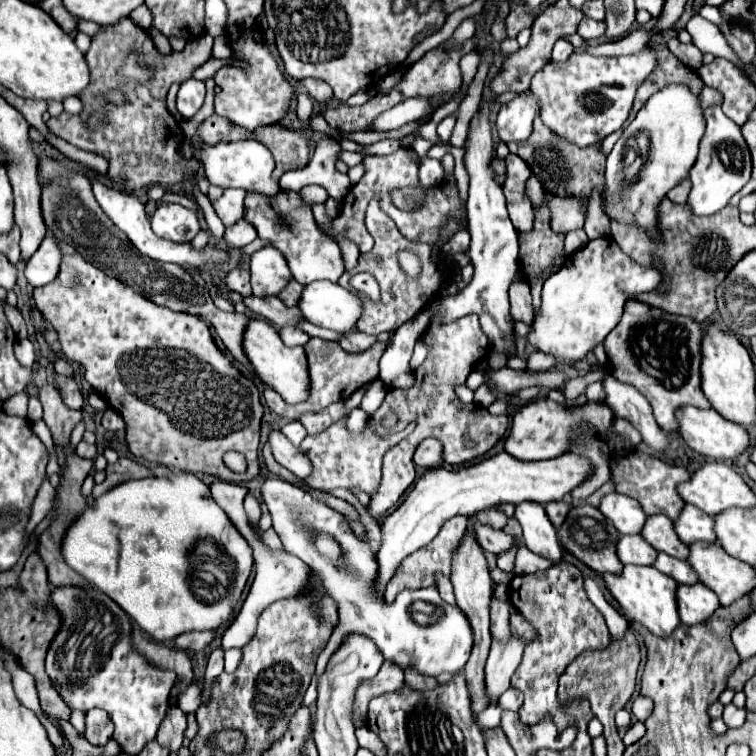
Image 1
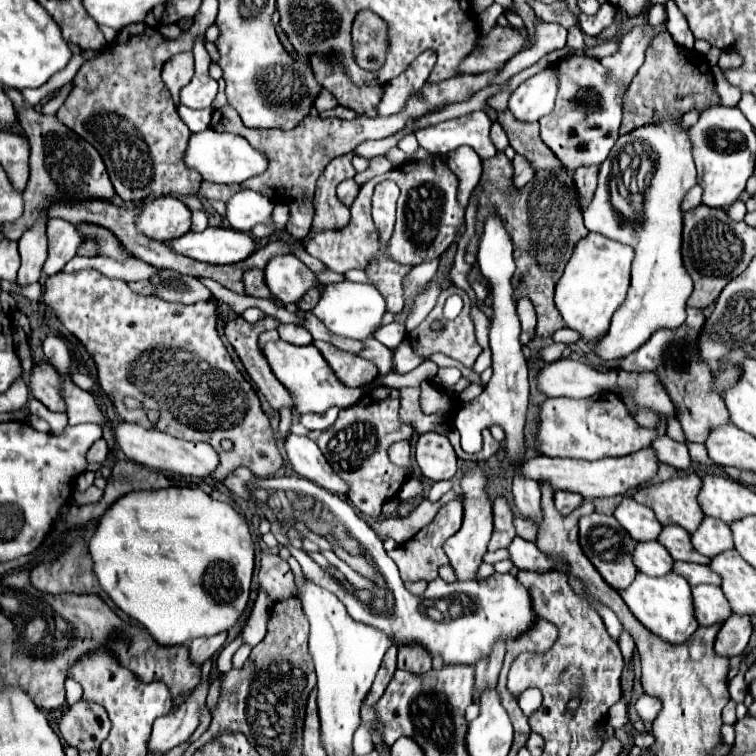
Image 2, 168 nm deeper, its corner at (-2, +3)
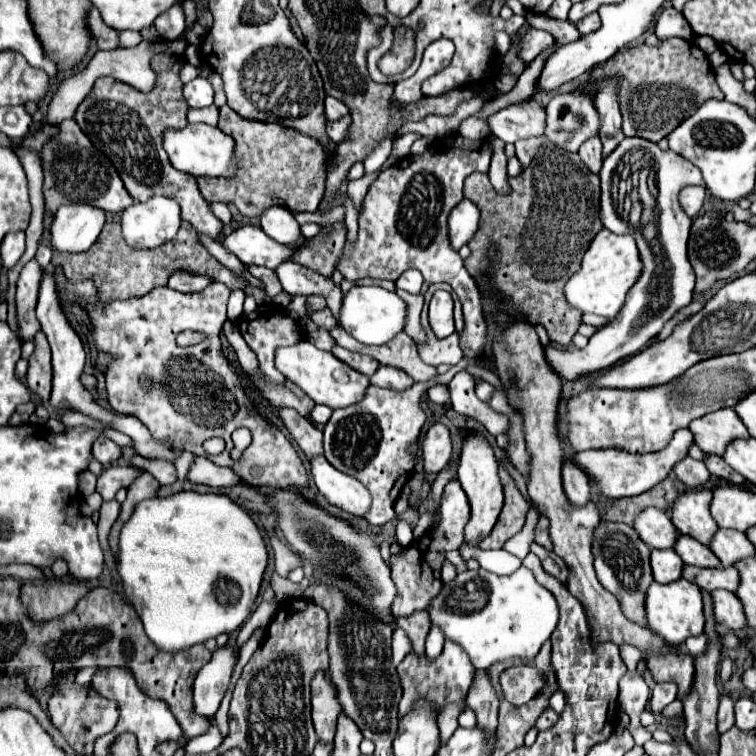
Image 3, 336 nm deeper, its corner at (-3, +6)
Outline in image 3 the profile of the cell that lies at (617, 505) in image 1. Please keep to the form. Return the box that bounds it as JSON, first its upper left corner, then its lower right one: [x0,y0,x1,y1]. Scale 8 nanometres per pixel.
[633,507,677,549]

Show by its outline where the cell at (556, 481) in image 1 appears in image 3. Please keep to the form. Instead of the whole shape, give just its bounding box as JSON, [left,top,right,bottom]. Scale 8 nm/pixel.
[569,429,693,499]

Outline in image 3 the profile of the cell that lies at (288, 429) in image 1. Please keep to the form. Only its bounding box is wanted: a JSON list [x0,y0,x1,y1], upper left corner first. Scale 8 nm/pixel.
[309,405,331,425]

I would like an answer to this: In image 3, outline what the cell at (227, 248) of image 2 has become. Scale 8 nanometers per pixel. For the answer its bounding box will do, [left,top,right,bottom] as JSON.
[221,225,293,269]

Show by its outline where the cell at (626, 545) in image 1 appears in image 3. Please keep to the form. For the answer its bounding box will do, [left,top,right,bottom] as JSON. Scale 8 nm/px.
[651,549,683,583]

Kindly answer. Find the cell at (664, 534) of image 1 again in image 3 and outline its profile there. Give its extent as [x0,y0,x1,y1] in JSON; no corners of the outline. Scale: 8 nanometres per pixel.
[673,535,721,567]

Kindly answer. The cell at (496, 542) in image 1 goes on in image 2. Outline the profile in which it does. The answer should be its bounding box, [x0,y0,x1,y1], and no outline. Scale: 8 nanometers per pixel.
[508,536,554,572]

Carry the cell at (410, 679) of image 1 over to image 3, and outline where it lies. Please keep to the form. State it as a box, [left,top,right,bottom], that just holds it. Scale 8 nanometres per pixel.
[395,611,429,655]

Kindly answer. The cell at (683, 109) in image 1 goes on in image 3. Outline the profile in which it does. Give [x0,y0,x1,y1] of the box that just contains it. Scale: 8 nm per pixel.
[545,137,703,381]

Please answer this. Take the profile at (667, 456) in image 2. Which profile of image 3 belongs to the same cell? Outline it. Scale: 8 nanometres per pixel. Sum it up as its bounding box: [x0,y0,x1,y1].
[673,455,709,487]

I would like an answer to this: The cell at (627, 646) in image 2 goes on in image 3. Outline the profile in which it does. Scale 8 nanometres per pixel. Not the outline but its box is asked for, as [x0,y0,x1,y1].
[619,671,652,745]

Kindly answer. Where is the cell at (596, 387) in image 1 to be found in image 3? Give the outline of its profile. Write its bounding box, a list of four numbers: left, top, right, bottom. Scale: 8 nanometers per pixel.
[705,455,745,485]

